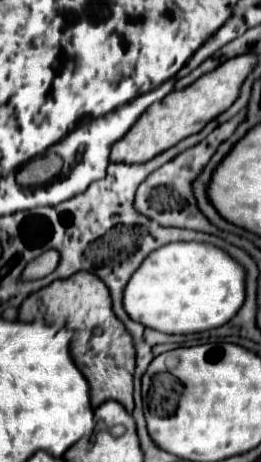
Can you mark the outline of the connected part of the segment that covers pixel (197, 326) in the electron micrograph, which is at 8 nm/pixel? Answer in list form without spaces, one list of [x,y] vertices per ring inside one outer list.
[[[172,242],[146,256],[124,288],[124,310],[146,328],[164,334],[196,334],[226,324],[244,304],[244,268],[224,250],[200,242]]]

